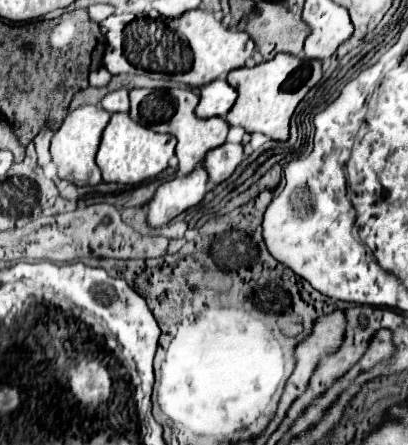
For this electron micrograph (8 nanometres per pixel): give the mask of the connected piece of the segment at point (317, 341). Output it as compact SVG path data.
M332 310L330 314L318 318L312 326L312 332L294 346L294 362L296 362L294 372L286 380L272 424L278 424L286 408L294 402L294 398L304 392L320 354L324 354L326 350L336 350L340 346L342 334L344 334L344 314L340 310Z

